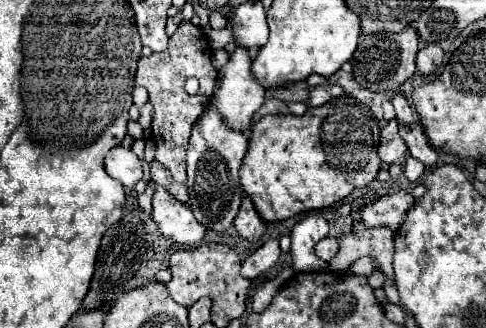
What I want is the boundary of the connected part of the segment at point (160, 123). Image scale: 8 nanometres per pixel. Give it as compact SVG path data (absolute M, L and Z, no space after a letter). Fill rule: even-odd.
M181 23L173 37L169 39L169 47L163 53L153 53L151 57L141 57L137 75L135 75L135 85L141 85L149 91L149 101L155 109L153 115L153 127L151 135L157 147L155 159L163 163L173 179L177 183L185 183L185 153L187 153L187 143L189 135L193 129L193 123L203 115L205 107L211 103L213 89L217 81L217 69L211 65L211 47L209 41L205 39L201 27L195 27L193 23ZM189 77L197 77L201 83L201 89L197 95L187 95L185 93L185 81Z

